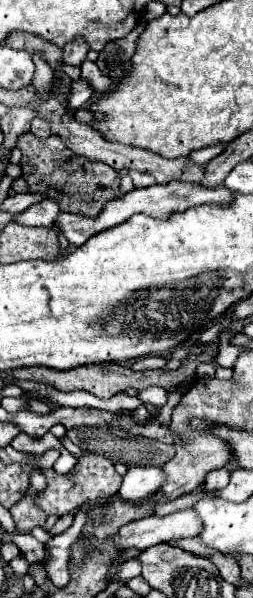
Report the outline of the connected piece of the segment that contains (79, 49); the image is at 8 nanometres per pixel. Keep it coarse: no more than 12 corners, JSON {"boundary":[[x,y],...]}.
{"boundary":[[84,40],[64,48],[64,64],[80,66],[90,50]]}

